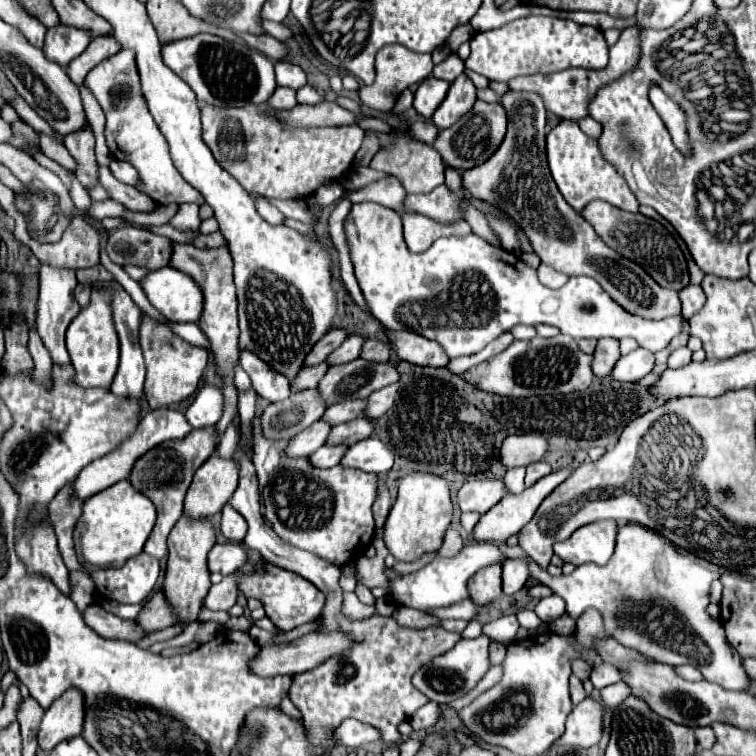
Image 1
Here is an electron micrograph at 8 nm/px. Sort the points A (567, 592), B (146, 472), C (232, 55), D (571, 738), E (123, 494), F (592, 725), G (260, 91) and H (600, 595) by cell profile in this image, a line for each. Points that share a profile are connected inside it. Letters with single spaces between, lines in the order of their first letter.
A H
B
C G
D F
E

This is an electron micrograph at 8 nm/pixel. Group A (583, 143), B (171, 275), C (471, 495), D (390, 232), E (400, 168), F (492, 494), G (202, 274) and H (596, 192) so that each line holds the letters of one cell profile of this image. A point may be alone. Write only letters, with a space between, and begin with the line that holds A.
A H
B
C F
D
E
G

